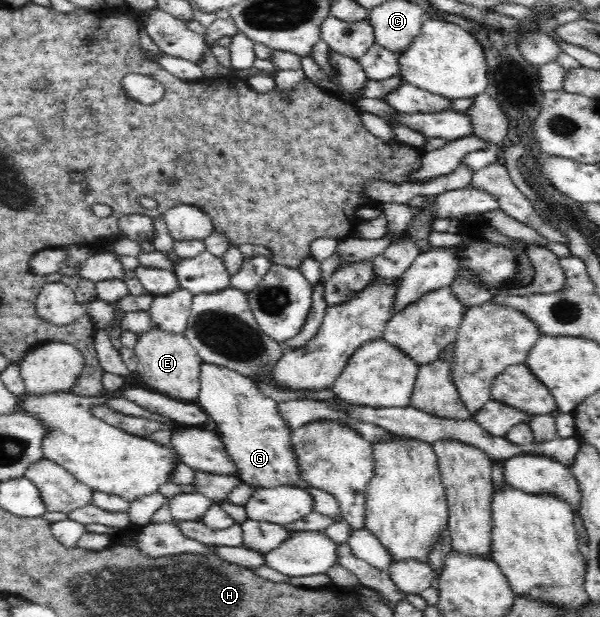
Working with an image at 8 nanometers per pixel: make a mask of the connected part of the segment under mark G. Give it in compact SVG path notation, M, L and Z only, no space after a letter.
M202 361L197 401L210 417L231 461L239 469L243 484L259 490L294 486L302 480L287 420L281 416L277 402L263 395L250 377L222 365Z

